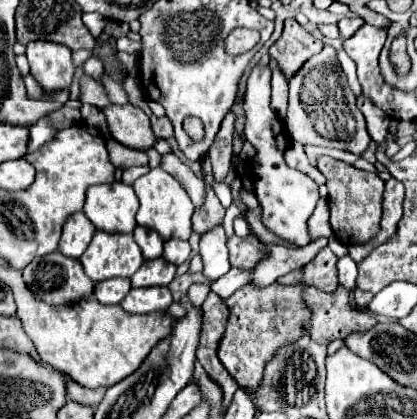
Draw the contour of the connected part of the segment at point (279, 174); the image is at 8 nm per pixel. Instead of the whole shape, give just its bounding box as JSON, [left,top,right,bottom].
[244,65,318,245]

